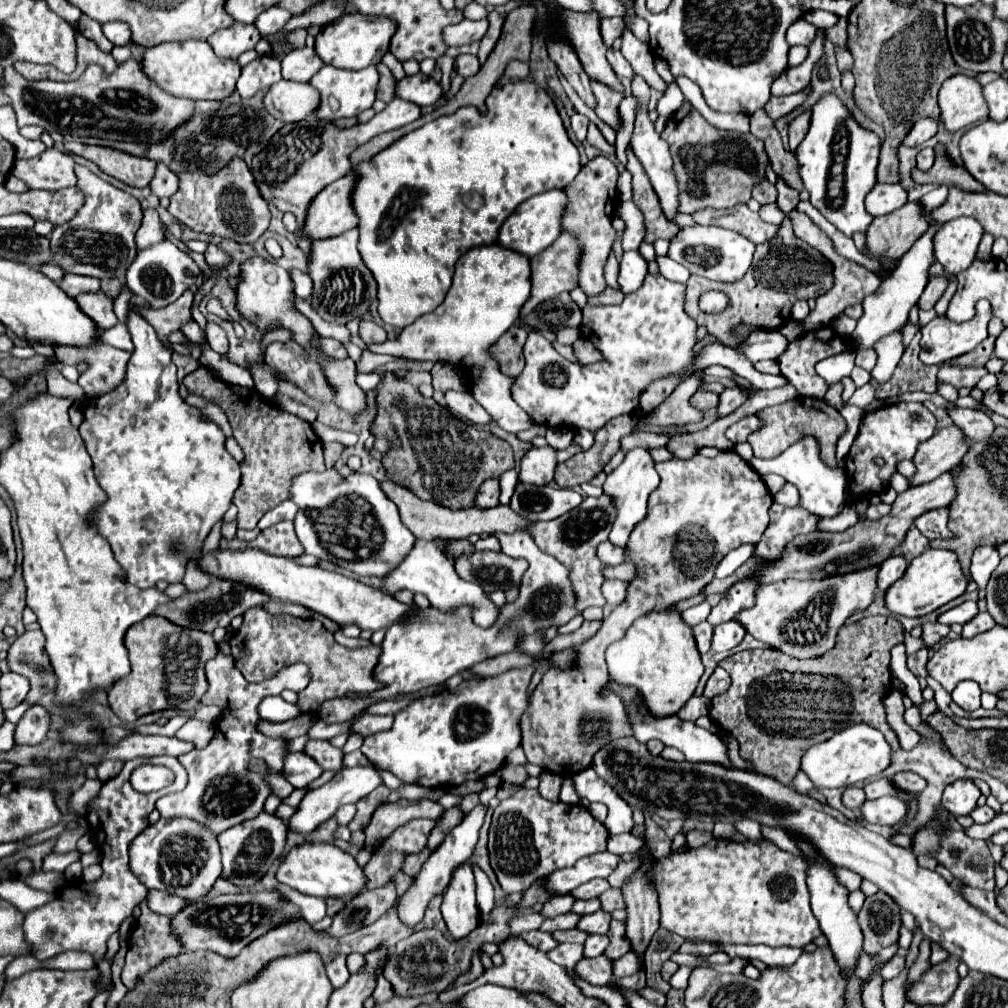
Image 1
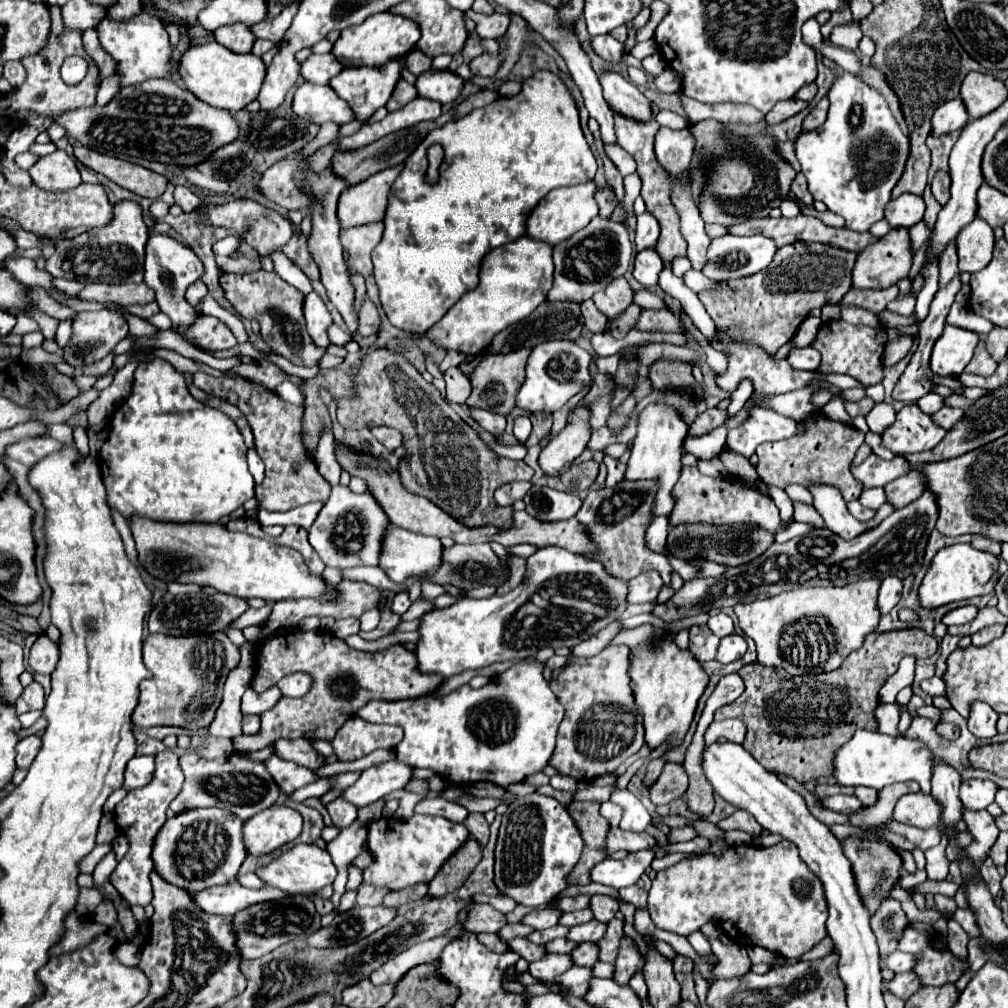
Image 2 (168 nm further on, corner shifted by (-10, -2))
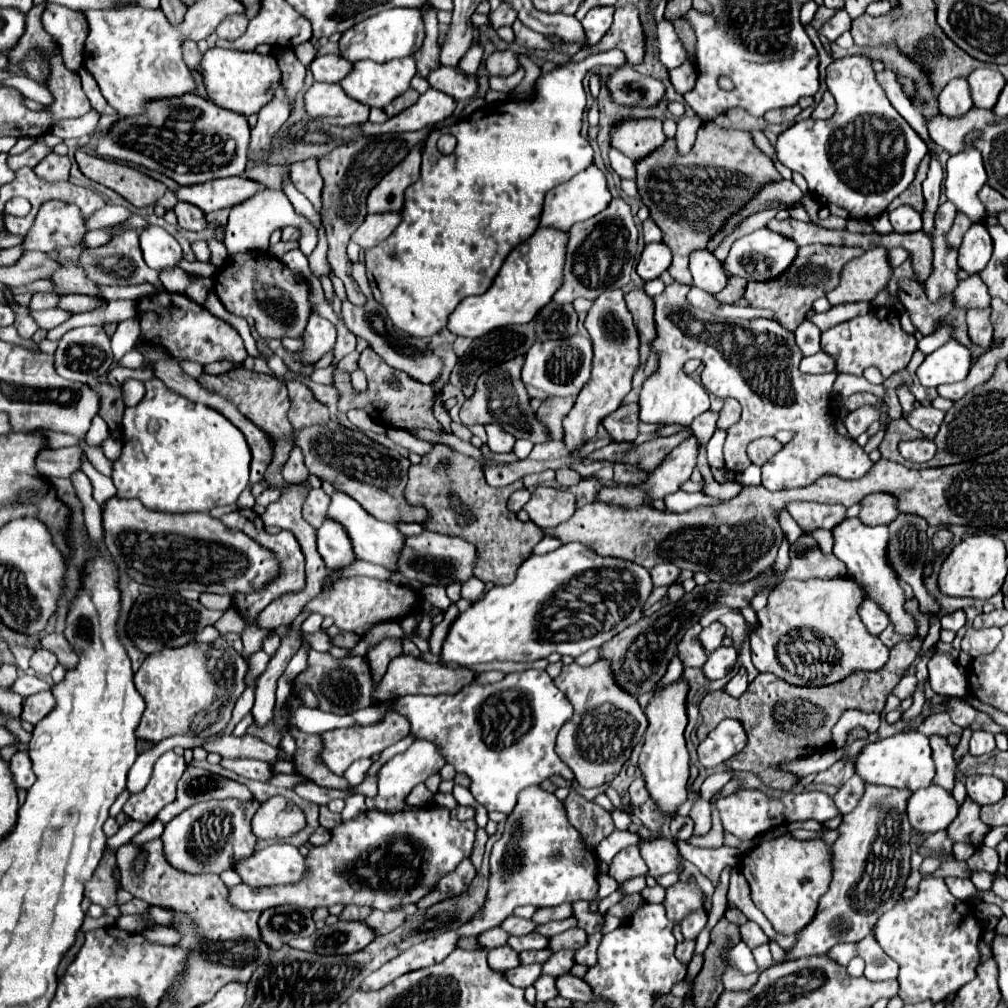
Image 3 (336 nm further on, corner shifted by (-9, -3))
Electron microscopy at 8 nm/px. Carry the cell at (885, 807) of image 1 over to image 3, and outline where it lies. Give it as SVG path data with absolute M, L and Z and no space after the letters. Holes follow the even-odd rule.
M929 785L915 791L907 801L907 817L915 831L919 833L937 833L947 829L947 825L957 817L957 803L939 785Z

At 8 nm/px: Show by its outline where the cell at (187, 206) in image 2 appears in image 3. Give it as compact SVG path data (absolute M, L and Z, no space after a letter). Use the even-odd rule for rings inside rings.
M177 201L175 205L175 215L177 215L177 221L183 229L187 231L201 231L201 229L207 229L207 217L205 213L199 209L199 207L193 207L191 203L185 203L185 201Z

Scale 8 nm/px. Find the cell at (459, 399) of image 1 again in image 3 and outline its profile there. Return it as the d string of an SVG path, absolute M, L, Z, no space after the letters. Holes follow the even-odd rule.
M485 425L485 431L487 431L487 445L491 447L491 451L495 451L495 453L507 453L507 451L513 449L515 437L509 435L507 431L503 431L501 427L497 427L497 425Z

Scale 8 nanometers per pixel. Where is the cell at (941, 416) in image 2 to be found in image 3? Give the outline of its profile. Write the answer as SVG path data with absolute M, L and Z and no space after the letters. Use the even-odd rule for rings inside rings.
M919 405L915 407L915 411L909 415L909 425L915 427L917 431L921 431L925 437L933 437L937 435L937 429L941 427L941 419L945 417L945 411L935 409L931 405Z

